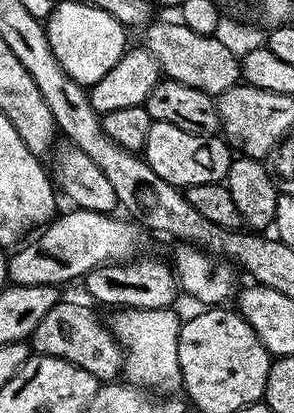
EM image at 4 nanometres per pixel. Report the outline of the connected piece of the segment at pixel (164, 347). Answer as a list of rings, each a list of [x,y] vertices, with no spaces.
[[[169,307],[167,309],[121,309],[117,308],[115,310],[116,313],[112,318],[107,318],[106,324],[109,329],[112,330],[112,333],[116,337],[117,341],[119,341],[120,346],[124,348],[124,368],[122,370],[122,377],[127,384],[134,385],[139,387],[144,391],[164,391],[160,389],[172,389],[168,391],[176,391],[181,388],[180,384],[180,368],[178,367],[178,335],[180,334],[180,326],[182,324],[182,317],[179,317],[178,314],[175,313],[175,308]]]

